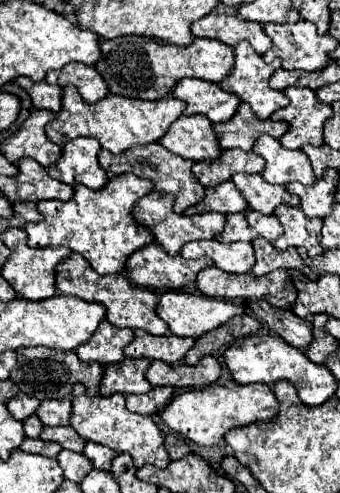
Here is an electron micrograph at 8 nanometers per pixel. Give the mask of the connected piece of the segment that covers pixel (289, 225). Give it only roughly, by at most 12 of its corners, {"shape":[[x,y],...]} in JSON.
{"shape":[[284,206],[274,216],[284,234],[276,250],[304,246],[310,256],[320,246],[322,220],[308,218],[300,208]]}

